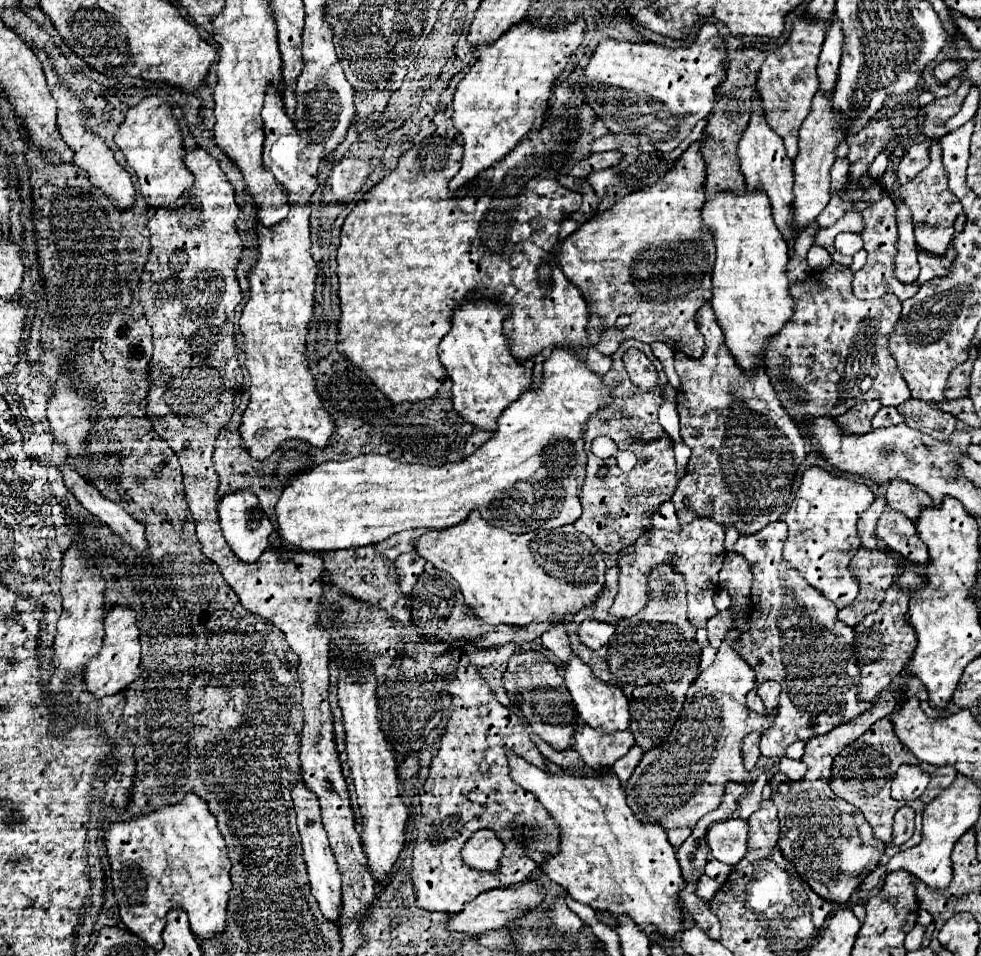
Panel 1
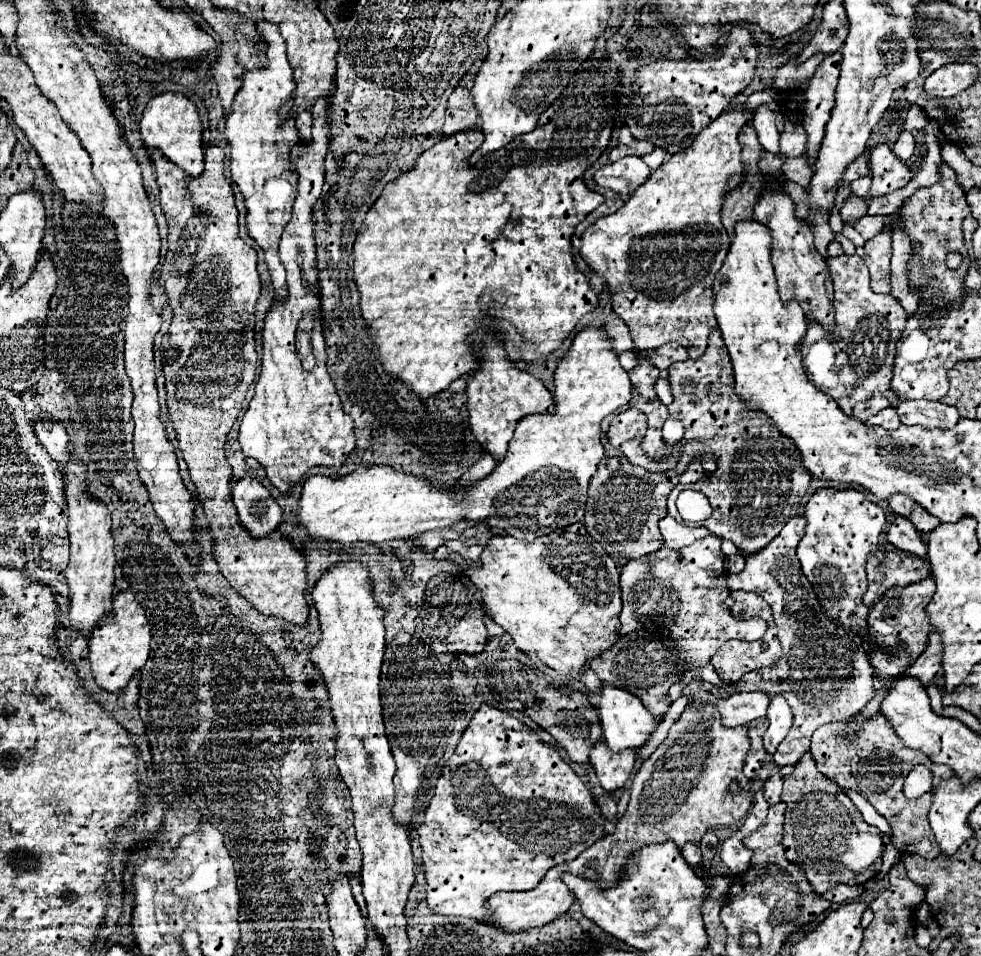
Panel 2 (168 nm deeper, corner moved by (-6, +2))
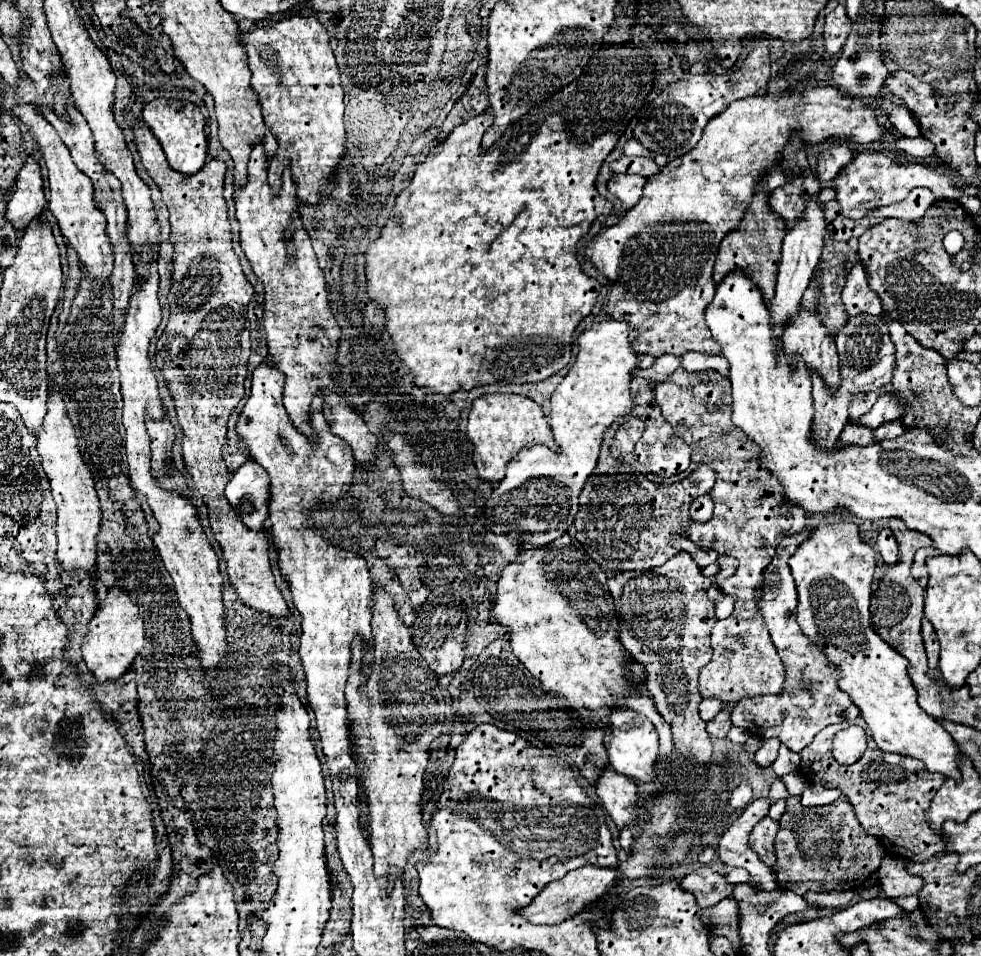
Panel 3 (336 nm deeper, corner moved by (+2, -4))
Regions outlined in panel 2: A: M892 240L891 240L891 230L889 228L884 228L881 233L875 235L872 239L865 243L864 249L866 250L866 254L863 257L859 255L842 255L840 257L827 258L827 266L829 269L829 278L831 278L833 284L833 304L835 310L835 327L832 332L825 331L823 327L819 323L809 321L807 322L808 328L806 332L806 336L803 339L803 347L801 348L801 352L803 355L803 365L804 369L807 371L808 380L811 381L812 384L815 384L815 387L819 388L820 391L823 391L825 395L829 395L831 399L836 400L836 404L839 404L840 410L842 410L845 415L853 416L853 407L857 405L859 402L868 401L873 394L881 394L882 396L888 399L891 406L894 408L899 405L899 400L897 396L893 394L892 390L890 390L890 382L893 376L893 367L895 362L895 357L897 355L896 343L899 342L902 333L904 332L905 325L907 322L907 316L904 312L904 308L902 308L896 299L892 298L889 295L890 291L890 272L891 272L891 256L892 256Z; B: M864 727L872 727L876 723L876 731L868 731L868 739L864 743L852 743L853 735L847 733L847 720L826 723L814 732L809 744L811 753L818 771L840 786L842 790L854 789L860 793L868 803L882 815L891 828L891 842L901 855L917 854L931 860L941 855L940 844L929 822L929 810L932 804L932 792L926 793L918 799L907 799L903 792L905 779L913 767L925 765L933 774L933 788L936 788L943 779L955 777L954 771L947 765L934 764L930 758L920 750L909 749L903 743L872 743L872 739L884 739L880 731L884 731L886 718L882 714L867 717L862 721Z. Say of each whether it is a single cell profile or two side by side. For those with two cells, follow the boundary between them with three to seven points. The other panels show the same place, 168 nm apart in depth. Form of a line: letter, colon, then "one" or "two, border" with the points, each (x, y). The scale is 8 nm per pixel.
A: two, border (863, 257), (863, 262), (868, 269), (870, 287), (876, 292), (888, 294)
B: one

